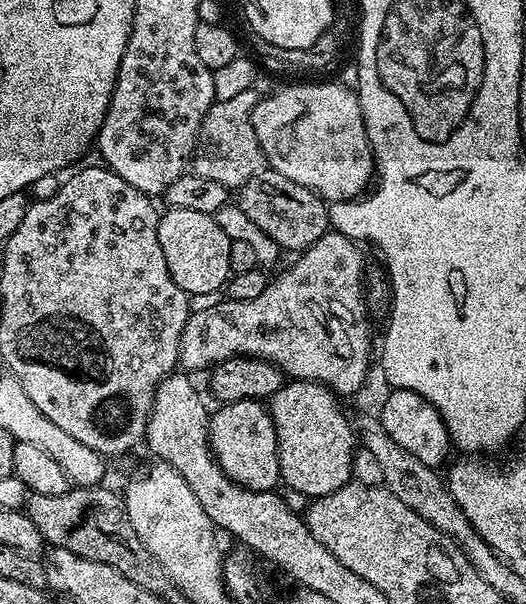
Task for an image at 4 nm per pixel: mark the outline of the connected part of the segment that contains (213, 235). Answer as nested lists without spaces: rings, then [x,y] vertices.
[[[168,208],[166,212],[160,216],[157,239],[161,243],[161,252],[165,255],[173,283],[177,283],[177,287],[190,296],[222,290],[232,274],[229,267],[232,241],[229,235],[217,227],[212,214],[175,208]]]

